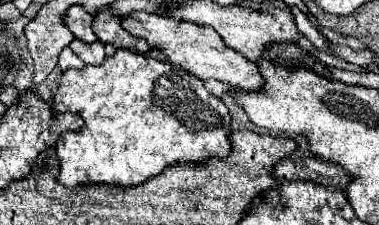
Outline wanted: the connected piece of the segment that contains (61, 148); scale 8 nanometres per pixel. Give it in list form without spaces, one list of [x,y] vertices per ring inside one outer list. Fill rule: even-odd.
[[[117,49],[115,55],[105,57],[101,65],[67,69],[61,75],[53,97],[53,109],[59,113],[79,113],[85,121],[83,129],[65,131],[57,139],[57,155],[61,163],[57,179],[65,187],[77,187],[83,183],[107,183],[121,187],[139,185],[173,163],[199,163],[213,155],[227,157],[231,153],[231,115],[225,103],[211,95],[199,77],[185,69],[129,49]]]

